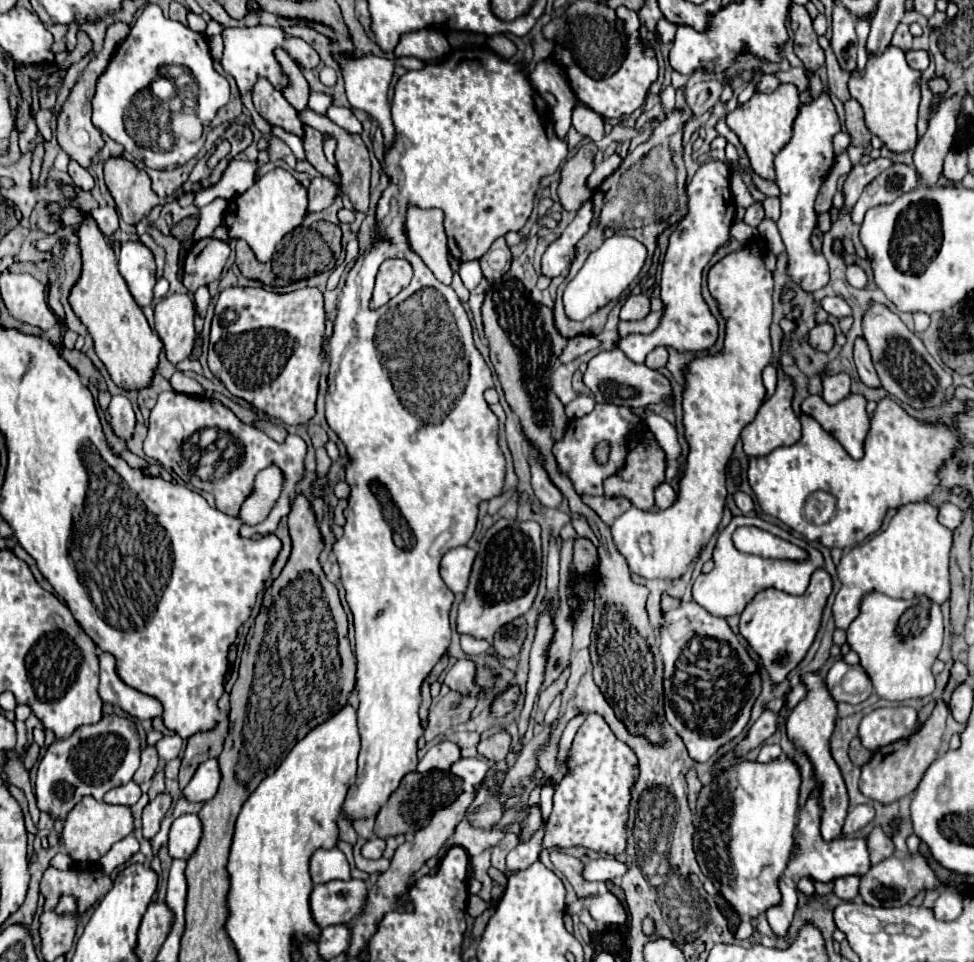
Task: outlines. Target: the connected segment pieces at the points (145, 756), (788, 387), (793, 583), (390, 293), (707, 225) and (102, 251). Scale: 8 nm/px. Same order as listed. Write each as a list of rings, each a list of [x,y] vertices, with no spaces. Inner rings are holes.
[[[147,746],[141,750],[141,766],[133,776],[133,782],[141,784],[141,782],[151,780],[155,770],[157,770],[157,750],[155,750],[155,746]]]
[[[779,370],[779,380],[777,380],[777,390],[775,394],[763,402],[763,406],[759,408],[757,416],[753,422],[749,422],[743,430],[741,430],[741,440],[743,440],[743,450],[747,456],[765,456],[771,450],[779,448],[779,446],[791,446],[801,438],[801,424],[797,414],[791,408],[793,402],[793,394],[795,394],[795,386],[793,380]]]
[[[737,516],[729,522],[729,526],[721,532],[721,536],[717,538],[717,546],[713,550],[713,570],[709,574],[701,574],[695,584],[693,584],[693,600],[697,604],[701,604],[705,610],[709,610],[713,616],[733,616],[733,614],[741,614],[745,604],[761,590],[765,588],[777,588],[777,590],[783,590],[787,594],[803,594],[809,586],[809,578],[811,574],[823,566],[823,554],[813,548],[809,542],[805,540],[799,540],[795,538],[791,532],[779,528],[777,524],[771,524],[759,516]],[[739,526],[757,526],[765,532],[771,532],[783,540],[789,540],[801,548],[807,550],[809,558],[805,562],[785,562],[785,560],[771,560],[771,558],[763,558],[763,556],[753,556],[753,554],[745,554],[745,552],[739,552],[735,546],[733,546],[733,532],[735,528]]]
[[[388,259],[379,268],[377,280],[375,280],[375,290],[371,298],[371,308],[379,308],[387,304],[393,296],[397,294],[410,283],[410,277],[404,277],[402,269],[396,265],[394,259]]]
[[[705,162],[687,184],[687,214],[669,236],[661,272],[663,316],[659,326],[649,334],[633,334],[621,340],[619,348],[633,360],[645,362],[645,356],[657,346],[673,346],[681,352],[703,352],[717,340],[717,320],[701,296],[701,272],[715,250],[729,242],[729,228],[735,218],[733,194],[729,190],[729,168],[725,162]]]
[[[85,216],[79,224],[77,238],[81,250],[81,276],[69,290],[69,304],[77,318],[87,326],[95,344],[95,352],[105,364],[113,382],[119,388],[147,386],[153,370],[157,368],[161,340],[151,332],[143,310],[135,304],[127,282],[117,270],[113,248],[91,216]]]

